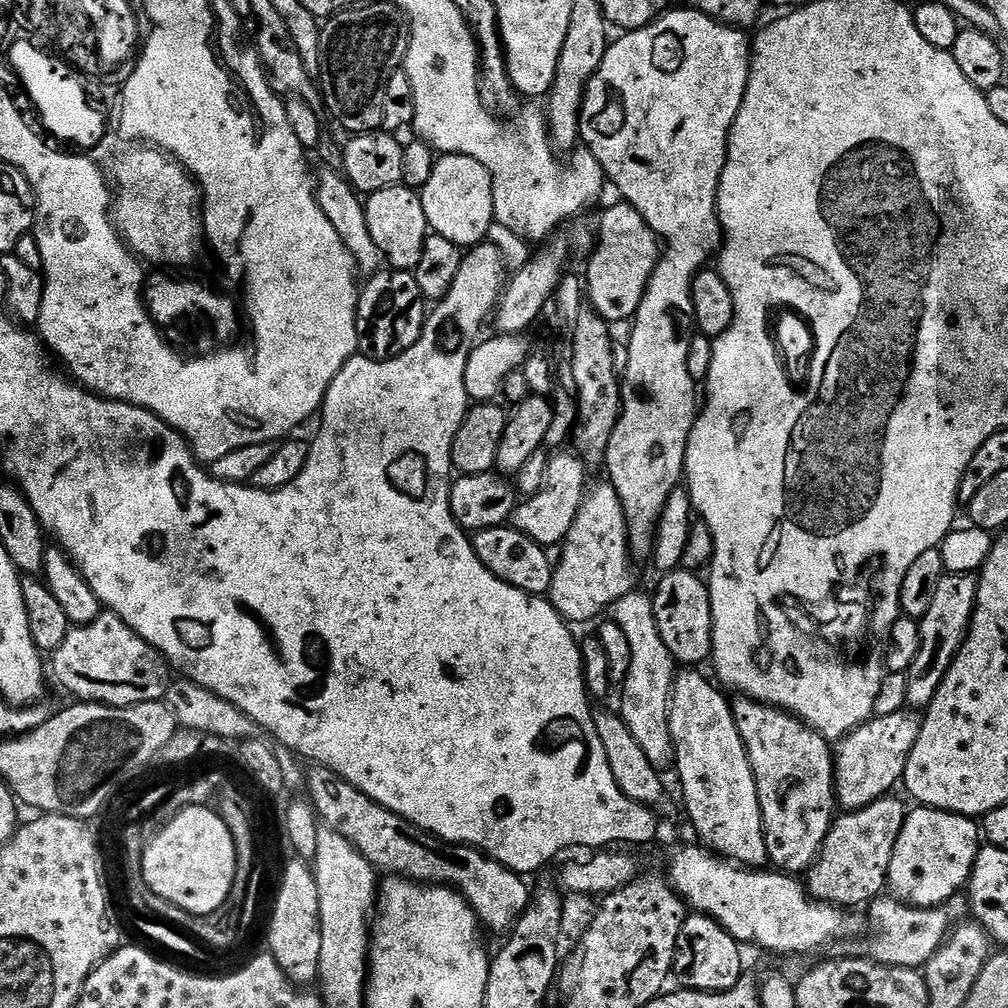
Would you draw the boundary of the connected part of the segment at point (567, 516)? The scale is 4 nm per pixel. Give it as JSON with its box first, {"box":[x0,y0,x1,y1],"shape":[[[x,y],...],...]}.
{"box":[510,450,590,550],"shape":[[[560,450],[552,454],[548,460],[548,469],[544,472],[544,485],[525,504],[524,501],[517,503],[510,521],[511,527],[526,534],[526,538],[534,538],[534,542],[538,542],[546,550],[552,550],[552,547],[555,549],[564,543],[578,516],[586,489],[590,484],[586,476],[588,472],[584,461],[576,455],[575,451],[564,451]]]}

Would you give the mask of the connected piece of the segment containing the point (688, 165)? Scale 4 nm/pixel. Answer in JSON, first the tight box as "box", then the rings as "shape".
{"box":[580,6,752,560],"shape":[[[691,6],[676,8],[673,12],[657,15],[652,23],[645,28],[639,28],[633,32],[624,32],[621,40],[613,39],[606,50],[606,58],[602,58],[602,66],[590,78],[590,82],[584,91],[584,98],[580,101],[580,139],[583,147],[604,167],[604,175],[621,192],[623,203],[634,206],[642,218],[650,226],[652,233],[658,237],[662,245],[662,255],[656,263],[654,274],[646,286],[646,294],[638,306],[636,315],[632,317],[632,333],[629,336],[629,357],[627,365],[620,376],[620,417],[614,430],[610,434],[608,452],[604,455],[604,464],[608,468],[606,480],[612,484],[617,496],[621,500],[622,510],[625,512],[625,522],[628,525],[628,550],[637,560],[652,559],[652,548],[656,545],[656,527],[660,521],[662,510],[666,506],[666,498],[670,496],[673,489],[679,487],[684,476],[684,459],[686,458],[686,446],[688,445],[688,432],[692,423],[698,415],[698,392],[696,396],[697,381],[690,378],[690,370],[686,370],[686,354],[688,353],[688,341],[694,335],[694,317],[692,315],[692,280],[705,267],[708,259],[717,255],[722,243],[722,229],[720,227],[720,212],[716,208],[718,202],[718,186],[722,178],[724,163],[728,157],[728,136],[734,126],[734,118],[738,118],[738,110],[744,101],[748,75],[752,65],[752,54],[750,51],[750,36],[747,31],[733,28],[730,24],[724,24],[720,20],[710,18],[706,14],[697,12]]]}

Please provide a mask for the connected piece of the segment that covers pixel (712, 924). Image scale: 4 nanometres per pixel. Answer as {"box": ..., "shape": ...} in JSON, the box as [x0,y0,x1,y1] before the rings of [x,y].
{"box":[672,915,745,992],"shape":[[[685,915],[684,925],[678,934],[674,950],[672,976],[679,987],[693,992],[725,992],[730,990],[745,975],[744,960],[740,957],[741,945],[722,925],[711,916]]]}

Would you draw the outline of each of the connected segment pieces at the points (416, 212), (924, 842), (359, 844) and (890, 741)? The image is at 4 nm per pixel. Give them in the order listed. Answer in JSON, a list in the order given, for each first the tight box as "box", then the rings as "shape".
[{"box":[364,183,430,270],"shape":[[[403,183],[378,190],[367,197],[364,213],[370,226],[370,238],[374,240],[374,246],[386,261],[387,267],[392,270],[415,269],[430,235],[426,210],[422,210],[419,191],[406,188]]]},{"box":[887,806,982,908],"shape":[[[916,806],[905,815],[904,825],[902,826],[902,834],[898,834],[898,838],[894,842],[894,854],[890,858],[890,870],[888,871],[888,887],[887,891],[891,893],[895,899],[912,905],[913,908],[938,908],[948,903],[953,896],[957,895],[972,879],[972,871],[974,870],[974,862],[978,858],[982,847],[982,828],[973,817],[960,816],[957,812],[943,812],[940,808],[925,808]]]},{"box":[306,766,530,933],"shape":[[[319,766],[309,769],[306,772],[306,794],[316,807],[316,815],[327,827],[349,840],[372,863],[373,868],[384,874],[418,880],[421,884],[455,888],[475,910],[481,925],[496,932],[507,933],[528,908],[530,884],[528,888],[524,881],[527,879],[521,873],[512,872],[470,844],[450,844],[423,832],[362,794],[362,790],[350,786],[350,782],[334,774],[334,770]]]},{"box":[835,710,920,812],"shape":[[[908,710],[898,714],[886,714],[885,716],[873,715],[871,720],[858,725],[849,736],[845,736],[835,745],[836,799],[841,809],[853,812],[862,806],[870,806],[870,802],[889,795],[893,791],[892,787],[895,784],[897,787],[903,781],[906,762],[914,750],[914,742],[918,742],[920,721],[919,715]]]}]

